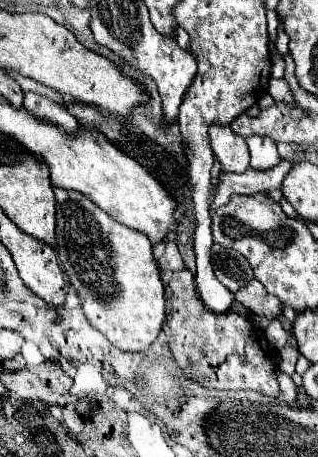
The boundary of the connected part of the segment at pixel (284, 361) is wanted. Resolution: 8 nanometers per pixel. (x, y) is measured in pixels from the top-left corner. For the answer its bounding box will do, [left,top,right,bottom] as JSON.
[278,345,298,376]

